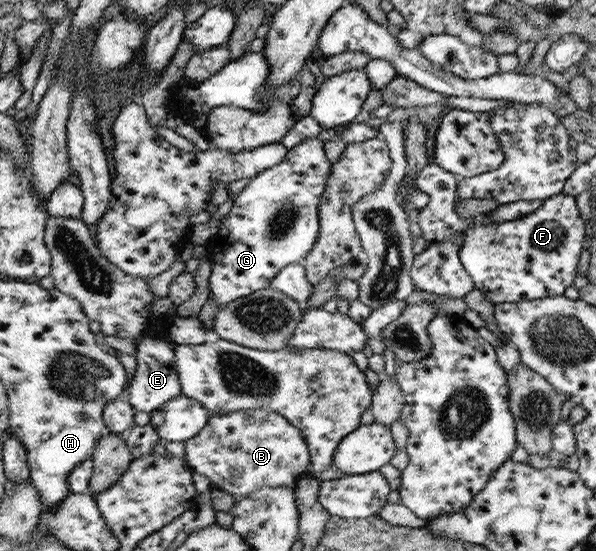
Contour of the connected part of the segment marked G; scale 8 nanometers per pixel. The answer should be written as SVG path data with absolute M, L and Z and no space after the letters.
M313 137L291 148L278 165L259 173L241 190L215 235L215 241L218 242L216 250L207 253L212 267L209 299L215 300L218 308L270 287L270 282L279 271L287 265L303 262L319 236L318 206L331 169L331 162L325 156L323 141L319 137Z

